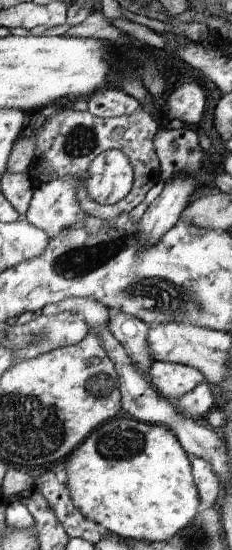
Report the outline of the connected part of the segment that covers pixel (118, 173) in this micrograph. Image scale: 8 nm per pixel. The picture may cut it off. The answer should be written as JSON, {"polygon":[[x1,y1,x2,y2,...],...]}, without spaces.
{"polygon":[[105,151,89,163,87,193,101,205,113,205,127,197,134,179,132,163,123,151]]}

